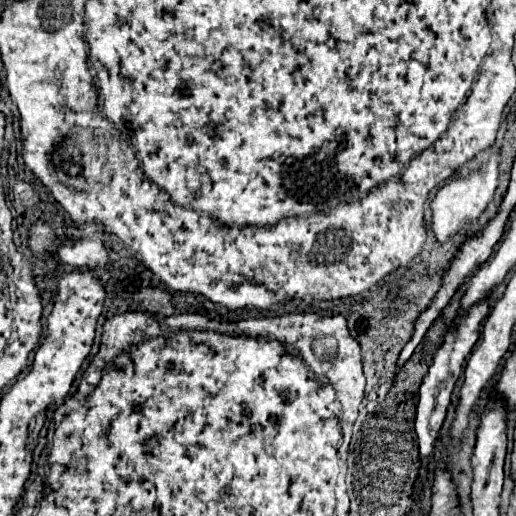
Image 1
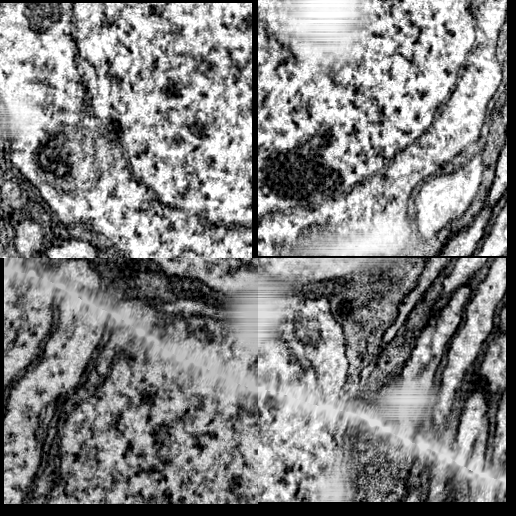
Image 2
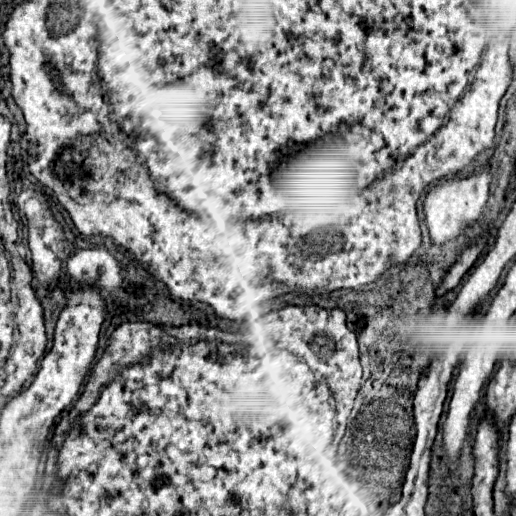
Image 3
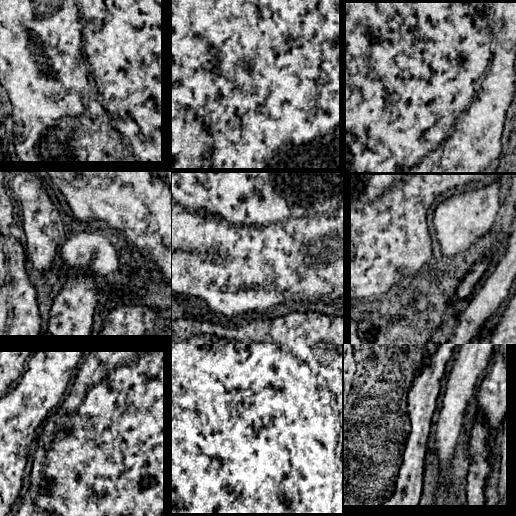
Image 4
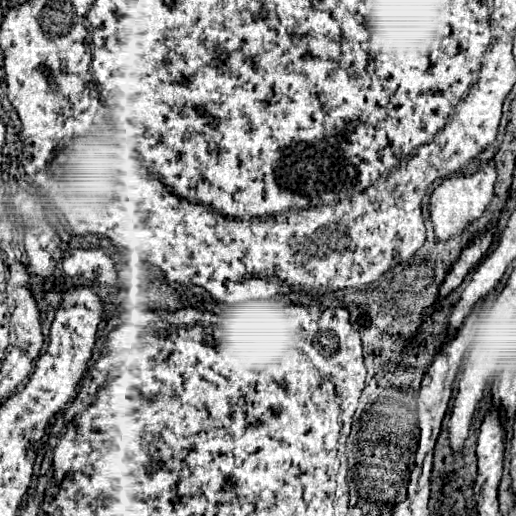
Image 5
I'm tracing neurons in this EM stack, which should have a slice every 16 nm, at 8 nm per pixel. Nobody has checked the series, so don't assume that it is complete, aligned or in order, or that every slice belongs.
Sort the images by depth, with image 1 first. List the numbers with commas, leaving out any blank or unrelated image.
1, 2, 5, 3, 4

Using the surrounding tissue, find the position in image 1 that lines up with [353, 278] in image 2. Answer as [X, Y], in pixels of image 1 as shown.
[370, 295]

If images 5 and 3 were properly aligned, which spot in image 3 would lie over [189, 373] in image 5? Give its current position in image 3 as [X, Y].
[193, 388]

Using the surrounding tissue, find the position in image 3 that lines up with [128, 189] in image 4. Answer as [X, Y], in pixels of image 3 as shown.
[133, 206]

